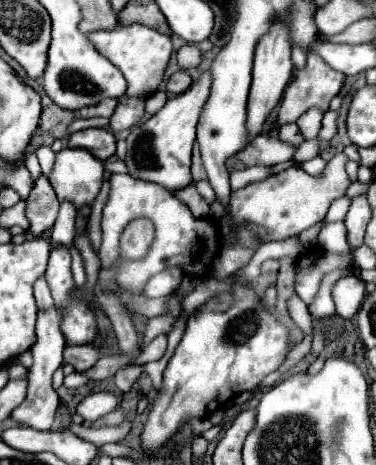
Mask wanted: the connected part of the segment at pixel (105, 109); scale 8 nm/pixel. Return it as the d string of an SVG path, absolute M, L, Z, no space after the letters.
M106 98L106 100L102 100L96 106L86 106L86 108L76 110L76 116L78 118L92 118L92 116L106 116L106 118L110 118L114 114L116 106L118 106L118 98Z

